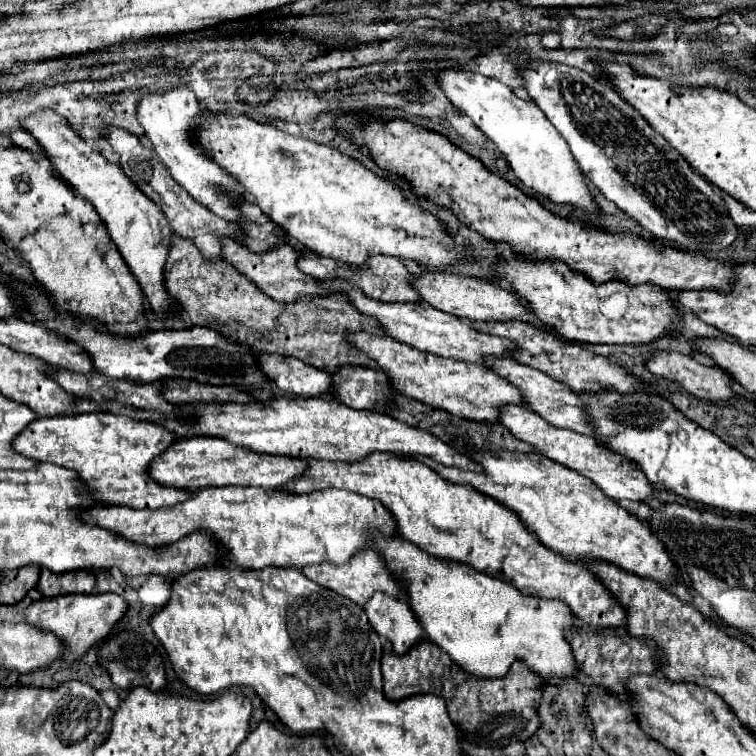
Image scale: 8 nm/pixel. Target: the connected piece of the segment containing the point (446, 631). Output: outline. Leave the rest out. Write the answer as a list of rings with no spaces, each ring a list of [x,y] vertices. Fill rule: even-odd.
[[[371,535],[371,547],[377,549],[379,555],[383,555],[383,559],[387,559],[387,567],[391,567],[395,579],[403,579],[403,587],[407,587],[409,607],[413,609],[425,635],[437,647],[441,647],[441,651],[447,651],[447,655],[451,655],[451,659],[471,675],[489,679],[503,677],[509,671],[511,663],[517,659],[523,659],[527,667],[531,667],[531,671],[539,673],[545,679],[559,675],[569,677],[577,671],[577,663],[565,639],[565,631],[573,627],[573,615],[563,601],[547,601],[523,595],[509,583],[475,571],[469,565],[427,555],[425,551],[401,537],[387,539],[385,535]]]

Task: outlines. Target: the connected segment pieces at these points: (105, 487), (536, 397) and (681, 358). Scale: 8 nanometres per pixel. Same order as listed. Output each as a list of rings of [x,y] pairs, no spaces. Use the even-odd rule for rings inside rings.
[[[81,413],[69,417],[37,417],[27,425],[27,431],[15,439],[15,451],[29,459],[49,461],[59,467],[77,471],[79,481],[89,489],[91,497],[107,505],[127,505],[131,509],[159,509],[185,501],[189,495],[183,489],[171,489],[155,483],[149,475],[149,463],[165,447],[175,441],[175,435],[165,427],[149,421],[117,417],[109,413]]]
[[[505,357],[505,359],[487,359],[485,365],[491,371],[495,371],[499,377],[507,379],[509,383],[513,383],[521,391],[523,405],[529,407],[529,409],[533,409],[537,415],[541,415],[553,427],[563,427],[563,429],[579,431],[579,433],[591,435],[591,437],[595,435],[595,431],[591,431],[591,425],[587,425],[587,415],[583,413],[583,403],[579,403],[581,399],[569,387],[565,387],[563,383],[557,383],[555,379],[547,377],[545,373],[541,373],[541,371],[537,371],[533,367],[521,365],[515,359],[511,359],[511,357]]]
[[[657,351],[645,361],[645,367],[653,375],[677,381],[685,391],[693,393],[699,399],[723,401],[735,395],[727,373],[713,365],[703,365],[689,355],[675,351]]]

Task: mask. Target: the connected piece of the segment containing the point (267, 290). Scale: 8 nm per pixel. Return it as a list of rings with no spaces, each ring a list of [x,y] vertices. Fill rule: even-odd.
[[[221,239],[223,259],[227,263],[231,263],[241,275],[247,275],[247,279],[251,279],[259,287],[259,291],[263,291],[267,297],[271,297],[279,303],[293,303],[295,299],[299,299],[303,295],[313,295],[313,297],[325,295],[325,291],[321,291],[321,287],[315,283],[313,277],[303,275],[297,269],[297,259],[299,259],[297,247],[301,247],[297,241],[279,243],[279,247],[273,247],[273,251],[265,251],[263,255],[257,255],[257,253],[249,251],[247,247],[239,245],[235,239]]]

